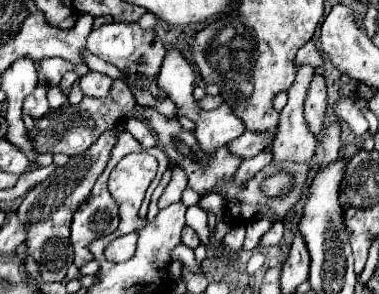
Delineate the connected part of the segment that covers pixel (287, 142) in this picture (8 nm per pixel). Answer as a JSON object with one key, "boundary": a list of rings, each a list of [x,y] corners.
{"boundary":[[[314,66],[296,68],[296,80],[288,90],[288,104],[280,112],[278,134],[272,144],[274,162],[284,162],[284,160],[306,162],[314,154],[316,136],[310,134],[302,114],[302,102],[306,98],[306,90],[310,88],[314,74],[316,74]]]}

